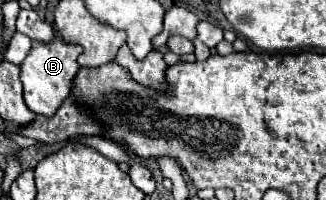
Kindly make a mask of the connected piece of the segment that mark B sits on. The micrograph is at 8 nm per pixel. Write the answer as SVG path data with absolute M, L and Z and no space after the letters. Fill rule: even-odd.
M59 35L51 43L37 43L37 41L33 43L31 53L21 63L23 97L25 97L27 107L33 113L45 115L45 117L55 115L55 111L61 107L61 103L65 101L65 97L69 97L69 93L73 89L71 81L79 71L79 63L77 63L79 55L81 55L81 47L79 45L67 45L65 41L61 41Z

